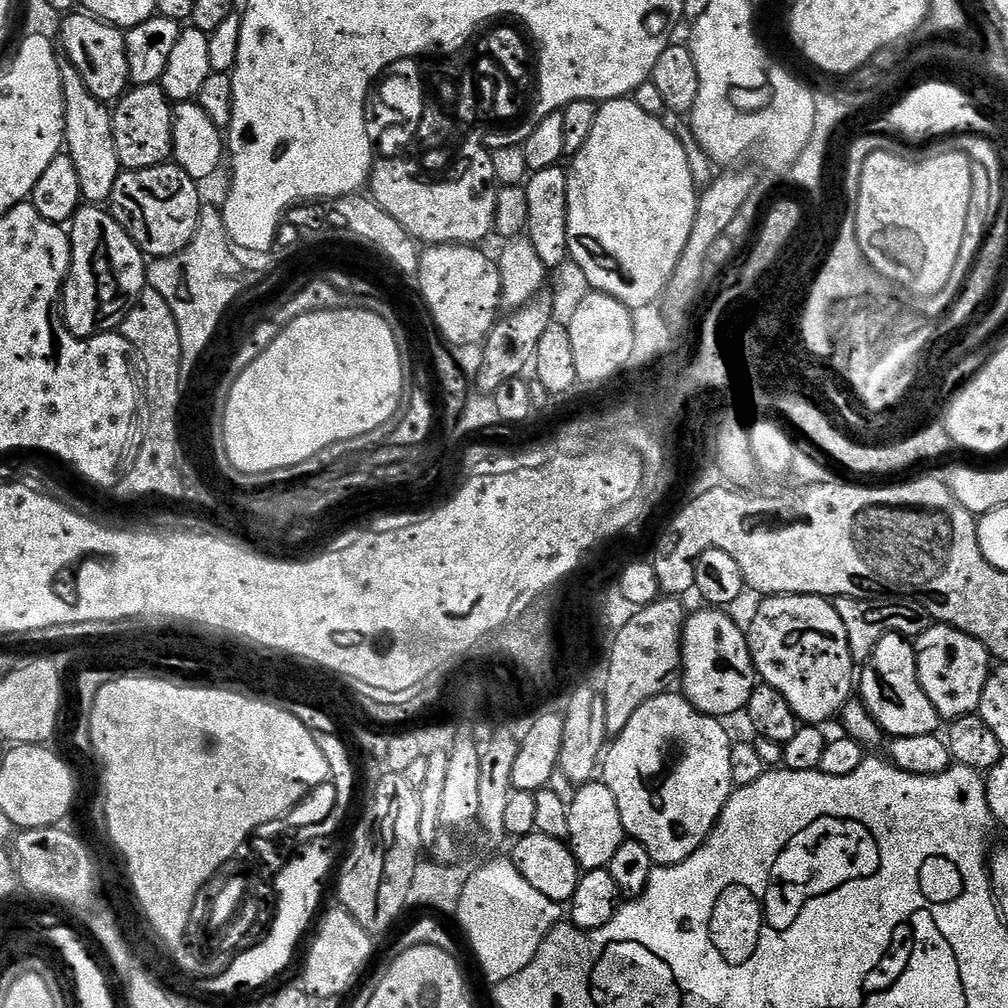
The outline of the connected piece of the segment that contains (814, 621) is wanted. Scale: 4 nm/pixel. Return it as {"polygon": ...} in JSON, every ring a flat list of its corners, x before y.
{"polygon":[[765,596,759,601,761,604,757,606,756,613,752,616,752,621,746,624,746,635,748,637,748,649,752,655,752,664,756,668,759,679,763,683,770,685,774,690,778,690,778,694,782,694,782,698,786,698,786,702,790,702,790,706,794,710,796,717,808,726,824,726,831,716,839,717,844,711,845,704,854,696,854,661,850,654,850,646,846,638,846,626,842,626,842,618,838,618,838,610,835,603,831,599,822,596]]}

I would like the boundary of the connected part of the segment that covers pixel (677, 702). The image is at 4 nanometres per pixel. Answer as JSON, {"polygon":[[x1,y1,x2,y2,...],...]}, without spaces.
{"polygon":[[672,690,663,692,638,706,638,710,634,710,634,718,626,722,626,730,607,745,602,757,602,782,610,786,618,801,624,831,631,839,646,846,656,866,677,864,701,848,734,791,730,774,733,737,728,737,717,717,700,712,687,696,675,696,674,693]]}

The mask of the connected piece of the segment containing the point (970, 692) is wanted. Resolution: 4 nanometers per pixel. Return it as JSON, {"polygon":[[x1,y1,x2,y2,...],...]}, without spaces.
{"polygon":[[939,622,915,637,914,643,918,678,922,682,922,690,926,690,926,698,934,702,934,710,938,710,941,718,948,722,960,716,973,715,982,702,982,690,986,690,990,671,990,657,984,644,949,624]]}

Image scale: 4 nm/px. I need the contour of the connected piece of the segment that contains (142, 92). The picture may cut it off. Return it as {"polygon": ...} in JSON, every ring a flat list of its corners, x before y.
{"polygon":[[138,84,115,101,112,113,114,146,118,150,121,169,129,172,150,170,172,160,172,109,173,101,159,84]]}

